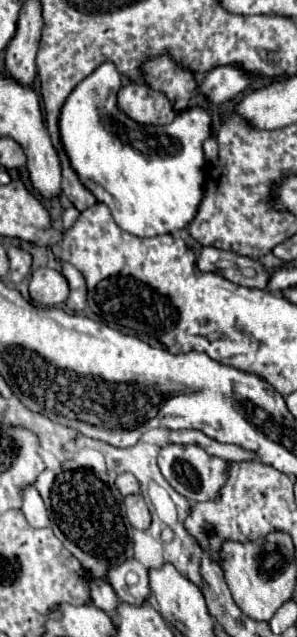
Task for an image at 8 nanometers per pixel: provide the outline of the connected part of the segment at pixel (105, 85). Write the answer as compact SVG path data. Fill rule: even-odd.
M110 61L102 63L94 73L76 85L60 113L58 127L64 151L82 183L96 195L100 203L110 207L114 221L124 231L136 237L156 237L182 231L188 227L188 221L196 217L196 205L200 205L200 197L204 197L202 143L210 137L210 113L206 109L186 109L168 125L140 125L118 111L116 93L120 87L120 73Z

